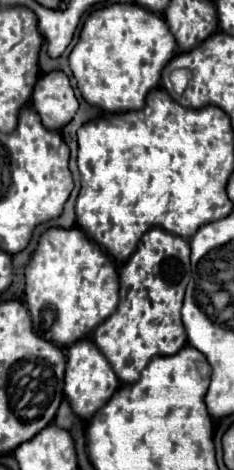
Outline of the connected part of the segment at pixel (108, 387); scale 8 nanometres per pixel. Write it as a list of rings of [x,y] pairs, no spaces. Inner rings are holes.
[[[78,340],[76,344],[72,344],[72,348],[66,350],[66,358],[68,364],[64,394],[70,398],[70,406],[80,418],[90,418],[118,390],[120,380],[112,372],[112,366],[108,364],[106,356],[96,348],[96,344],[92,344],[92,340]]]

